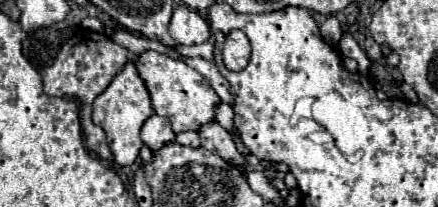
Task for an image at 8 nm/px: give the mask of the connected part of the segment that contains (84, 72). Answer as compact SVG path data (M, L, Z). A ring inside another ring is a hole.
M83 29L75 37L67 39L63 43L57 59L53 61L53 65L49 65L41 71L43 89L45 89L47 95L59 95L61 93L61 95L67 95L67 97L73 97L73 99L79 101L79 105L81 105L79 115L81 115L81 127L83 127L83 133L85 133L85 145L87 145L89 151L97 153L103 161L113 161L113 155L111 155L111 149L105 141L103 129L93 125L93 121L91 121L91 103L101 91L107 89L111 79L131 59L133 59L133 55L125 47L115 45L107 35Z

